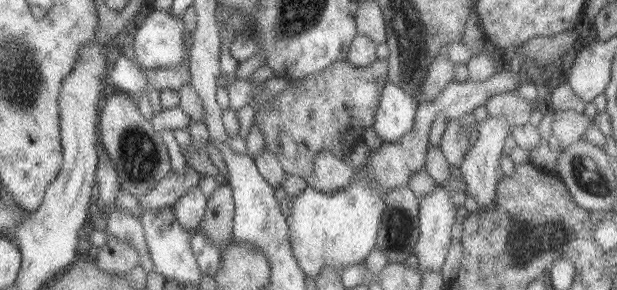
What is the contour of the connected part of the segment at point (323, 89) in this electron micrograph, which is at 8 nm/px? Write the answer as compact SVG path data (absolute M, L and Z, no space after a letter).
M386 59L375 60L364 68L350 66L346 61L333 62L318 73L300 78L295 88L286 85L265 106L258 108L253 117L253 123L264 140L265 150L278 160L285 174L302 179L312 173L312 159L319 151L329 151L334 157L348 162L349 153L358 143L362 131L373 124L380 92L387 82L387 69Z

